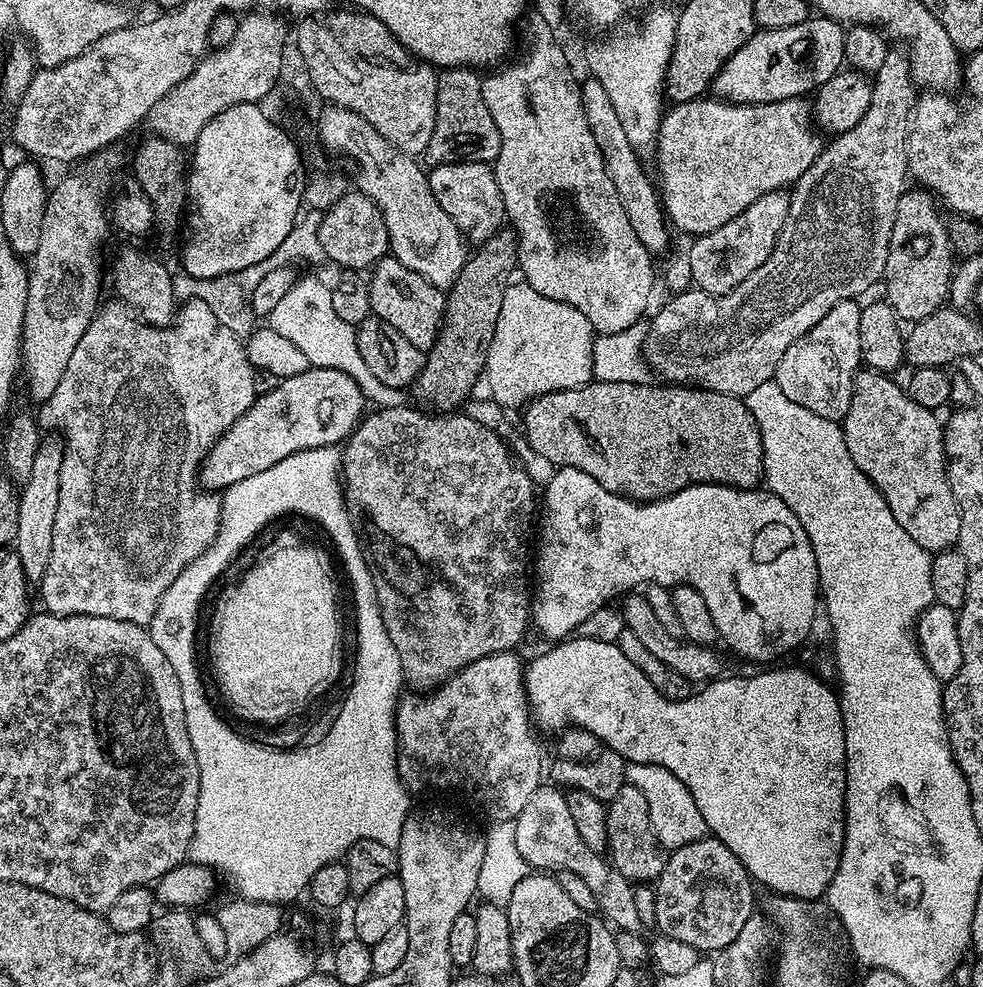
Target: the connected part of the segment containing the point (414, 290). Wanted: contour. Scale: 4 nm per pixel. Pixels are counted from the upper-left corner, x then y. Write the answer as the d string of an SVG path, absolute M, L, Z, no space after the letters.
M391 254L372 265L370 275L372 277L368 276L366 281L371 315L394 326L394 330L398 330L398 334L402 334L410 346L421 350L431 348L440 333L440 323L444 321L445 293L426 282L422 274L414 274L414 270L402 266L402 262L398 262Z

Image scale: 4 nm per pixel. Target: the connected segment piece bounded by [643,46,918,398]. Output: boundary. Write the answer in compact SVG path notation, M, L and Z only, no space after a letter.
M889 47L871 85L870 106L866 114L862 114L862 122L839 133L833 144L827 143L814 166L810 166L791 189L792 205L770 258L762 262L750 278L724 296L712 296L699 290L677 291L673 300L662 305L660 313L647 325L643 357L649 369L664 379L661 381L747 398L750 390L775 377L778 364L791 344L817 326L840 300L856 300L867 288L881 283L890 234L896 221L898 198L906 190L904 180L909 179L906 138L908 122L918 98L911 77L911 64L903 47Z

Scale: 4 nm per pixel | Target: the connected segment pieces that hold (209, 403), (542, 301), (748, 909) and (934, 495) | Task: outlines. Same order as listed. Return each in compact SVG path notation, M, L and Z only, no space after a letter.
M119 299L99 305L96 317L86 326L86 334L74 346L74 354L70 354L70 362L66 362L66 374L56 388L56 393L49 400L43 401L41 412L38 412L43 427L48 430L56 424L56 420L64 423L62 439L64 441L64 457L62 458L62 474L58 481L58 514L54 518L54 542L50 545L50 562L46 562L44 577L38 581L40 596L44 599L43 607L56 616L101 616L115 620L132 620L135 624L151 625L154 614L158 610L158 602L162 594L182 574L182 570L194 558L198 558L212 545L220 529L221 497L211 490L202 490L198 477L200 464L206 453L212 449L212 443L219 438L250 406L258 393L254 390L254 378L257 371L253 368L245 341L236 336L223 322L214 316L206 302L185 300L175 313L174 323L167 327L156 327L147 324L128 304Z
M526 282L509 283L506 294L502 298L502 310L498 313L498 326L494 326L494 342L490 342L490 350L486 358L484 376L491 399L505 410L523 409L529 400L536 400L551 392L561 392L592 383L592 345L594 329L592 323L582 314L582 310L574 310L574 306L558 302L554 298L546 298L538 294Z
M709 834L703 840L690 842L681 848L671 849L665 859L662 874L654 882L656 889L656 922L655 927L663 935L674 938L678 942L690 942L690 946L701 950L719 950L724 945L738 938L742 926L746 926L746 918L754 914L752 908L756 904L756 892L752 875L745 870L742 862L734 858L734 854L715 836Z
M860 370L857 372L856 377L853 378L853 397L848 400L848 412L844 415L842 421L844 437L846 438L846 450L850 450L850 458L856 463L858 470L862 470L862 474L866 474L866 478L870 478L870 482L874 482L874 486L882 494L882 498L886 498L894 518L898 518L898 526L902 526L902 530L906 530L906 534L910 534L910 538L914 538L914 542L918 542L918 546L922 546L927 552L933 554L945 552L947 548L956 548L960 543L960 515L948 481L948 470L944 454L944 424L942 420L936 417L939 415L933 409L915 404L908 397L907 391L901 385L899 388L892 379L891 375L871 370Z

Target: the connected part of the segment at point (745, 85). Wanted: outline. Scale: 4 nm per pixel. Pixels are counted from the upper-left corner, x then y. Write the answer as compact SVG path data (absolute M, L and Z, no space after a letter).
M806 18L798 26L786 26L786 30L753 32L722 66L712 81L711 91L730 104L769 104L815 93L834 73L841 71L845 34L837 21L815 19Z

